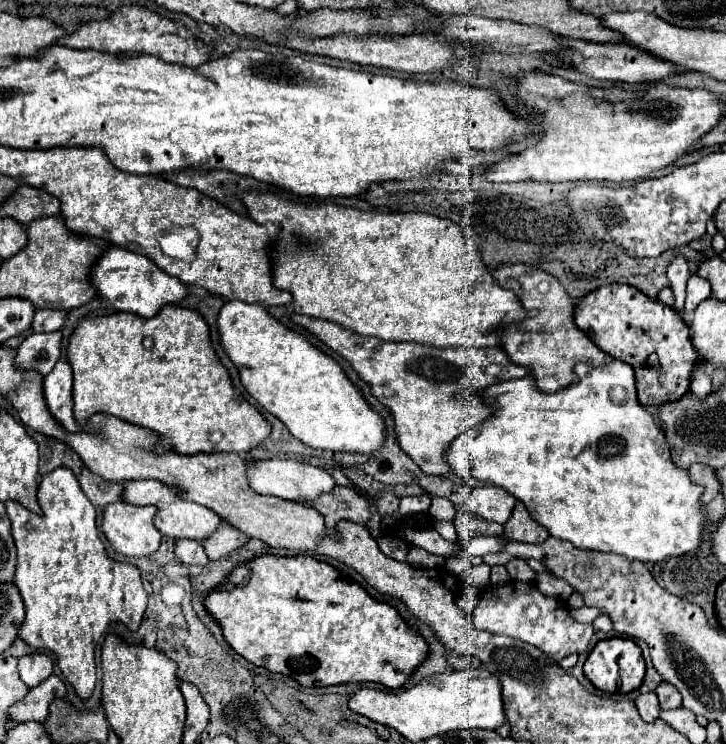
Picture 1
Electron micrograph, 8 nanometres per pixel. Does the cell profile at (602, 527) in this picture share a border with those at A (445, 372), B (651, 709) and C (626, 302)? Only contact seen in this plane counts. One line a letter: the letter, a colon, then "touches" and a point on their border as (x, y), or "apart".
A: touches (467, 430)
B: apart
C: touches (634, 379)

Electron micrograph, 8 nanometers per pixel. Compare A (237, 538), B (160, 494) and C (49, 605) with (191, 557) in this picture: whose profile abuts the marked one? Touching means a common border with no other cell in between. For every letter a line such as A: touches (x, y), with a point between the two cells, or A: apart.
A: touches (204, 551)
B: touches (188, 538)
C: apart

